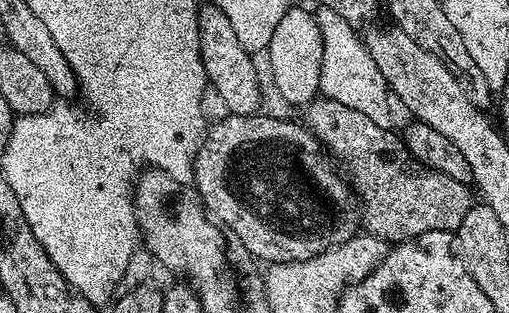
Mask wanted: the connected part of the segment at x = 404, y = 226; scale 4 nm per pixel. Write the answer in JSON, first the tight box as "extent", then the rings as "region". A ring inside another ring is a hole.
{"extent":[306,96,474,243],"region":[[[321,96],[308,102],[306,112],[308,112],[306,118],[308,130],[319,139],[321,146],[333,158],[341,157],[344,160],[343,172],[362,210],[363,232],[373,233],[375,237],[380,237],[389,243],[399,243],[410,241],[418,235],[426,235],[426,231],[452,233],[459,229],[462,219],[466,219],[466,213],[474,204],[473,190],[465,182],[450,179],[450,175],[439,173],[436,169],[422,167],[421,162],[413,158],[411,148],[399,132],[394,133],[391,128],[383,129],[366,115],[362,115],[361,111],[356,111],[352,107],[346,107],[340,102]]]}

